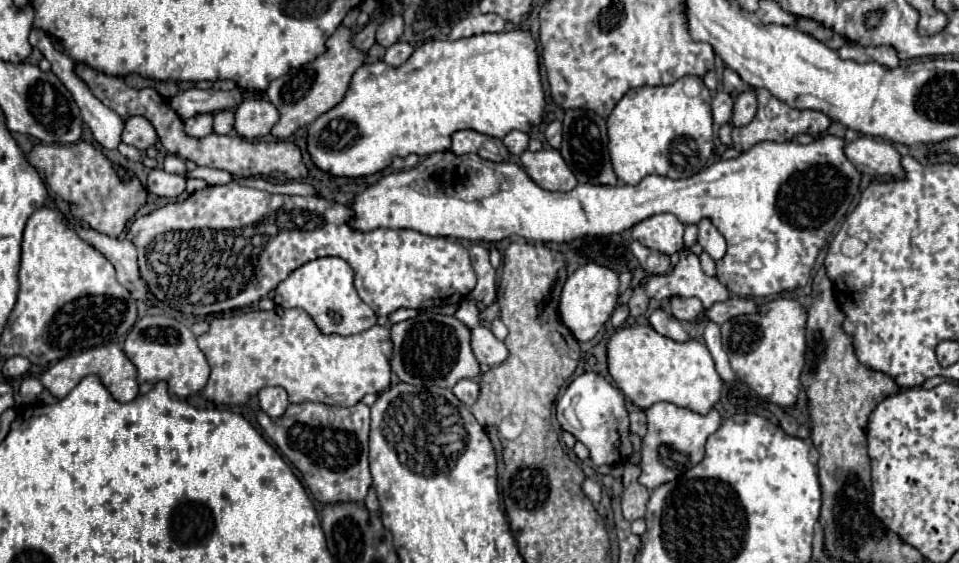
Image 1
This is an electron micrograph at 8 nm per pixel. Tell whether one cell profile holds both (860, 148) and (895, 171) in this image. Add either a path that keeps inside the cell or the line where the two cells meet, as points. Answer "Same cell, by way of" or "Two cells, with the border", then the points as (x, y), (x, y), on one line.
Same cell, by way of (878, 149)

